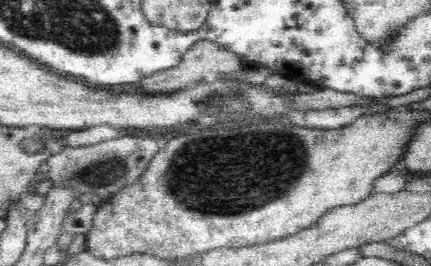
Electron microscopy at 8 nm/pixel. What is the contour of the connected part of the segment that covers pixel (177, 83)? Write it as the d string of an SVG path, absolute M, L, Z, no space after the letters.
M198 41L184 54L181 54L180 62L176 66L155 72L150 76L142 78L142 80L138 80L138 82L134 82L134 84L130 84L130 86L134 86L134 90L142 92L142 95L174 93L175 91L186 88L188 85L193 86L197 82L207 81L217 74L236 73L242 67L243 65L240 59L234 53L226 52L211 42Z

